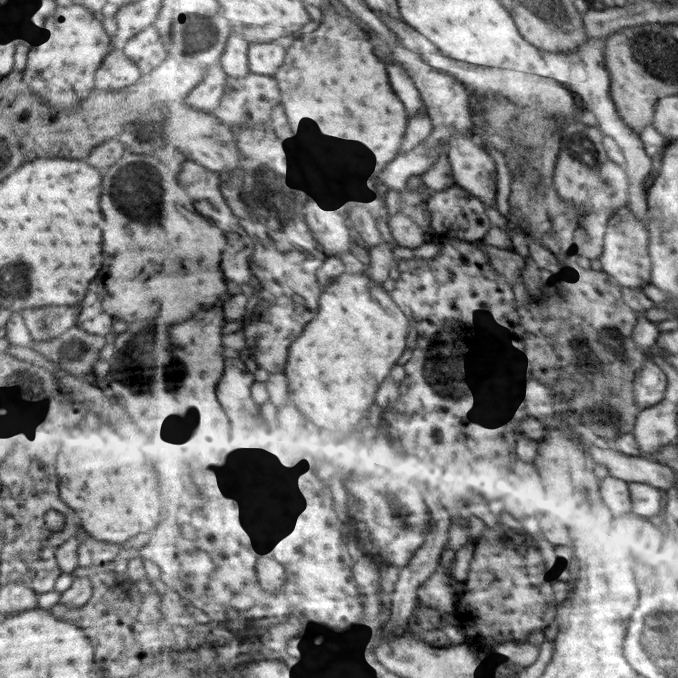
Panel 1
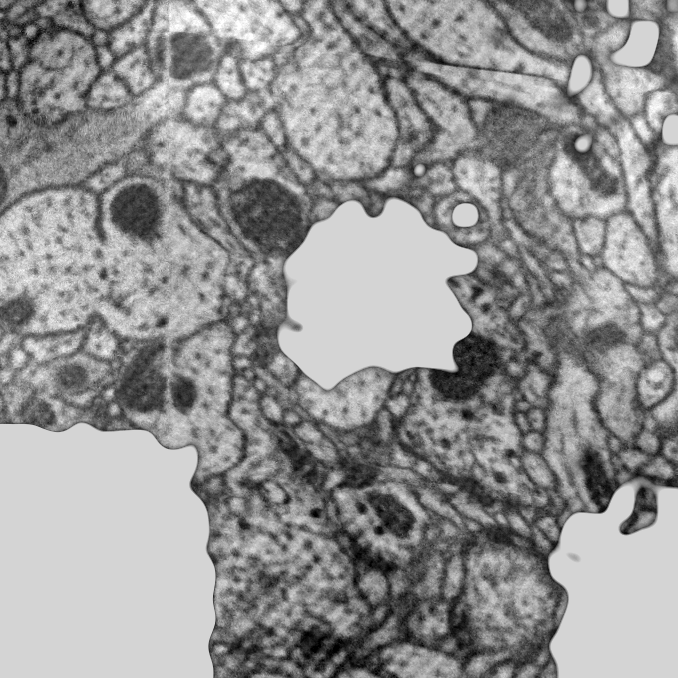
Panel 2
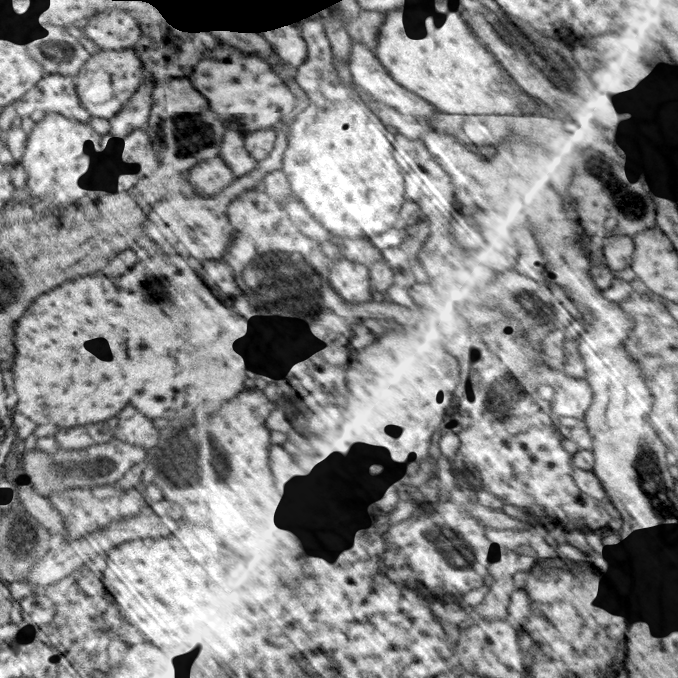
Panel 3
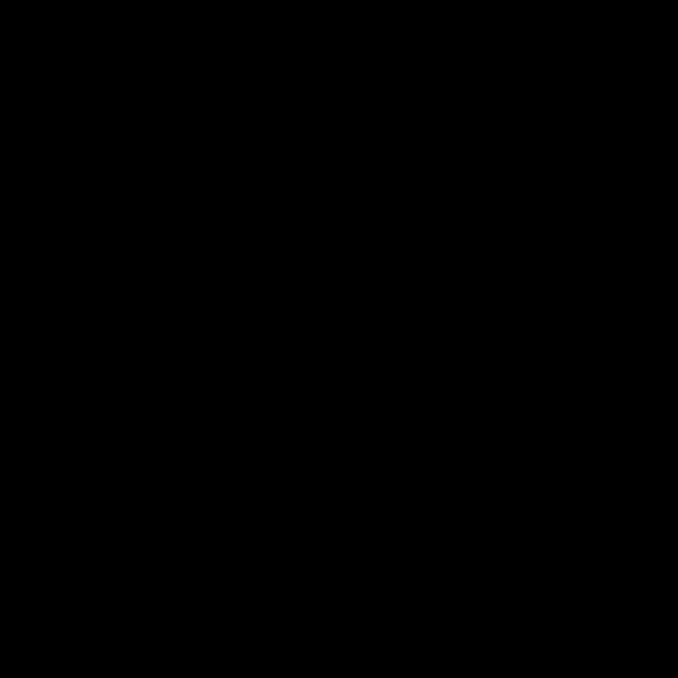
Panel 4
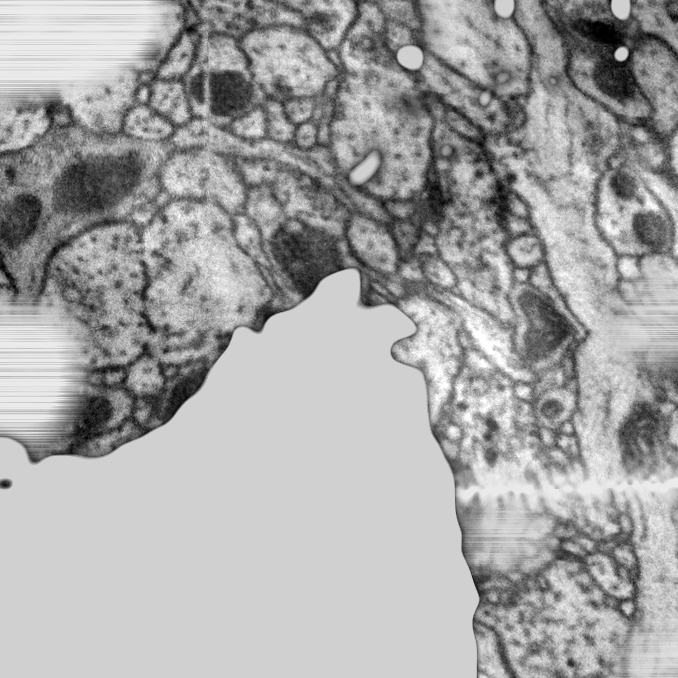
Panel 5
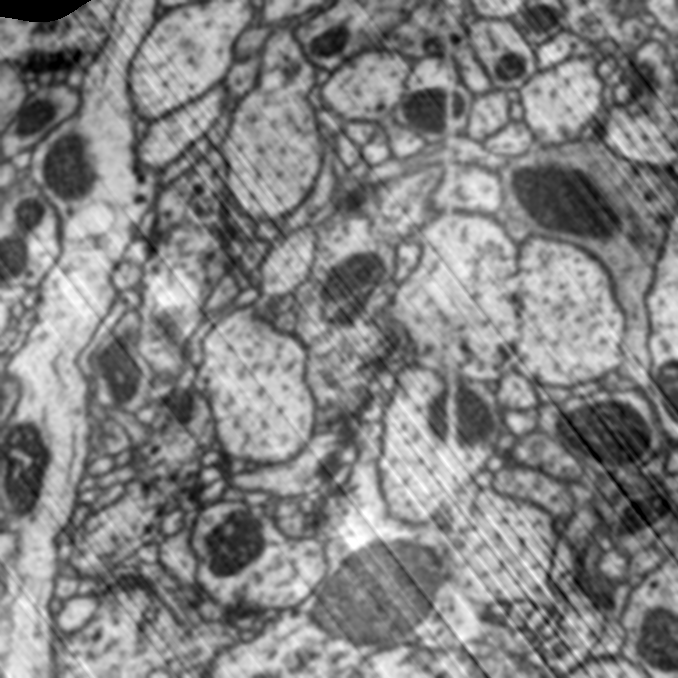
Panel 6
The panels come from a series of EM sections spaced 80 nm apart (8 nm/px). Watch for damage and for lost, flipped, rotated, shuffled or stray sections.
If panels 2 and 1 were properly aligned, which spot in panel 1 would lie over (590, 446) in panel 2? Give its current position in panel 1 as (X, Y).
(577, 449)

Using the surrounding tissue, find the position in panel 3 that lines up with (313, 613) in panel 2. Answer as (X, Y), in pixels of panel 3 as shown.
(386, 657)

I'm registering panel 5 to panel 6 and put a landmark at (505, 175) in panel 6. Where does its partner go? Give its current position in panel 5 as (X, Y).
(152, 157)

